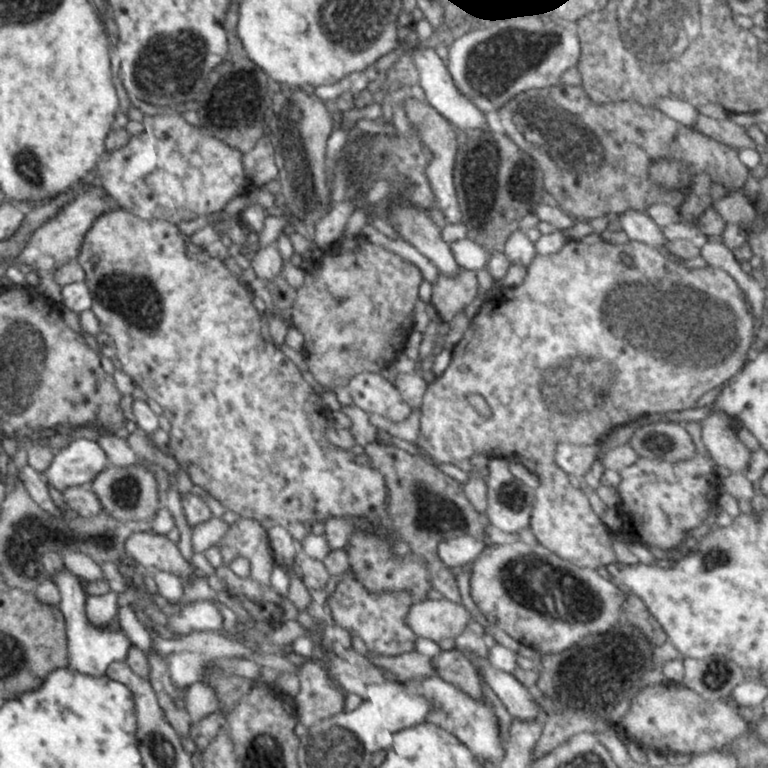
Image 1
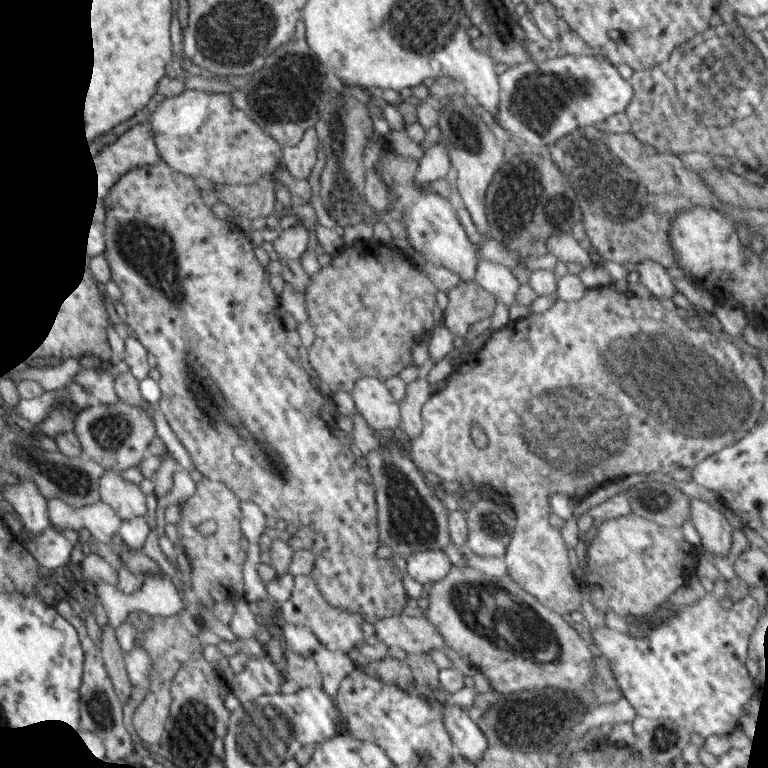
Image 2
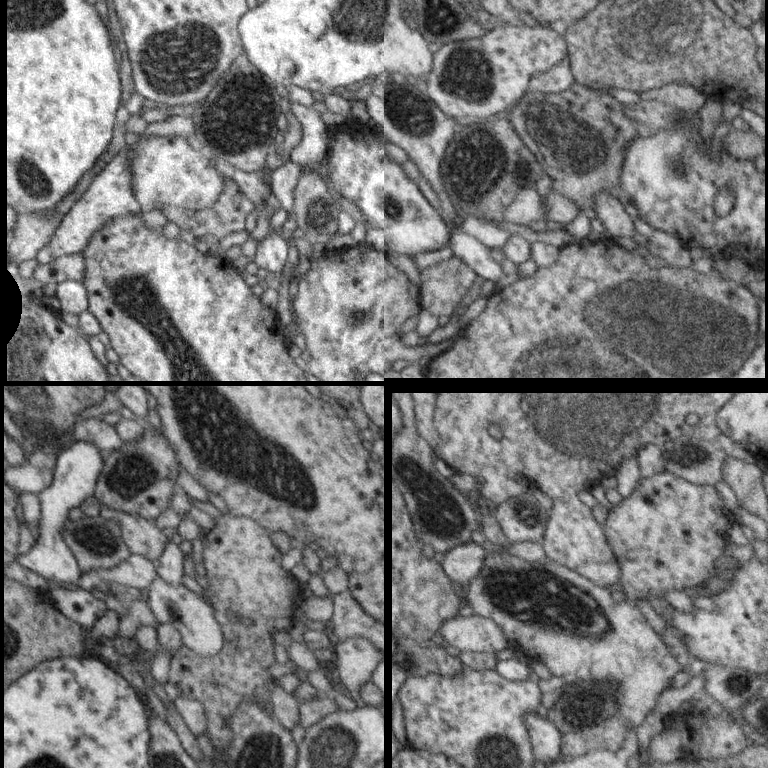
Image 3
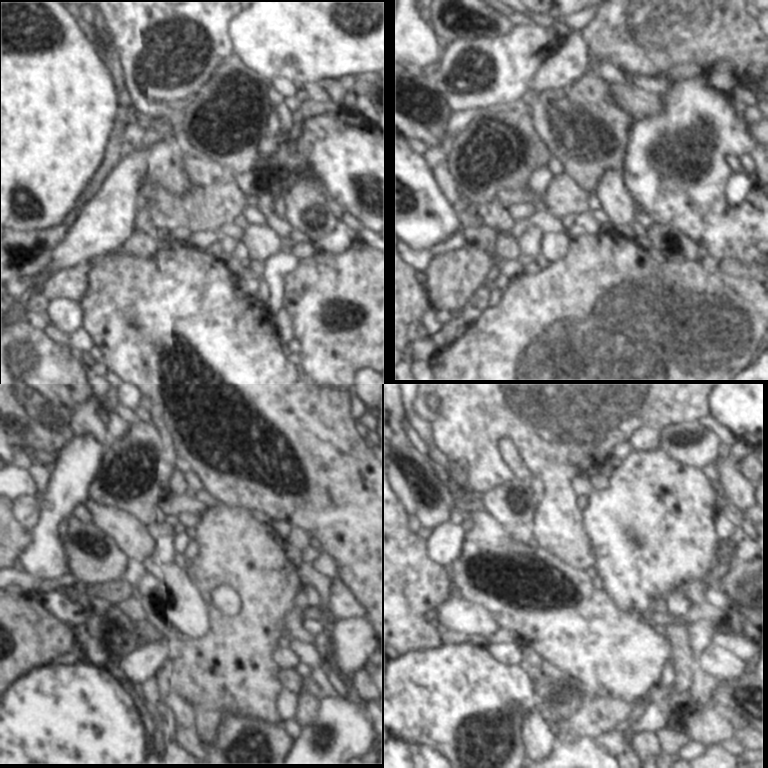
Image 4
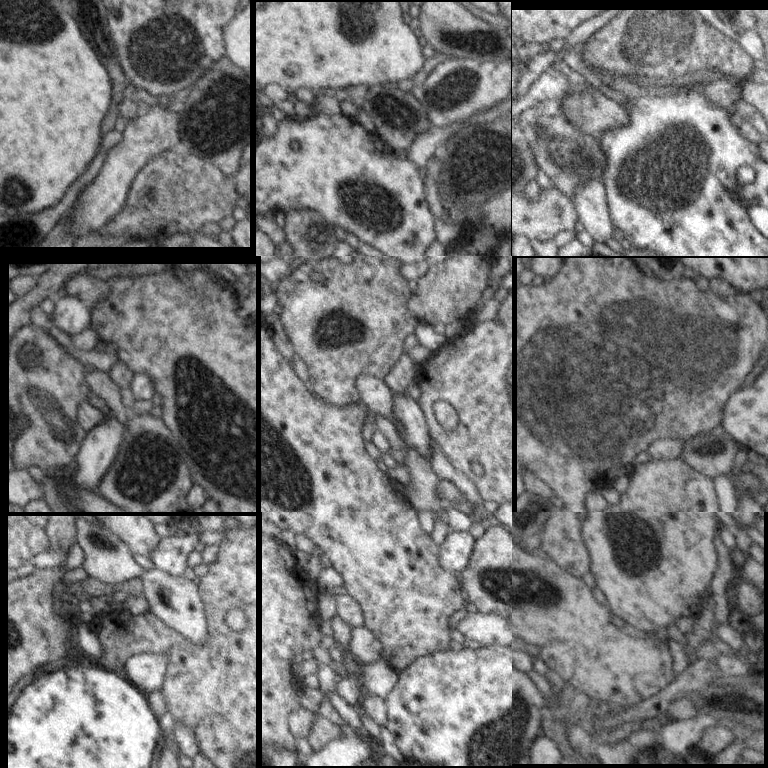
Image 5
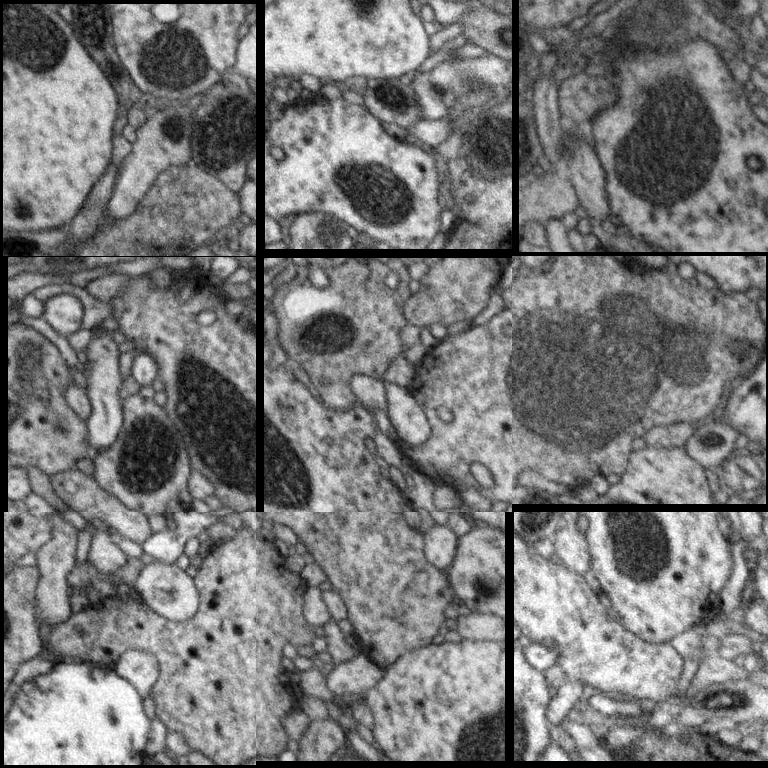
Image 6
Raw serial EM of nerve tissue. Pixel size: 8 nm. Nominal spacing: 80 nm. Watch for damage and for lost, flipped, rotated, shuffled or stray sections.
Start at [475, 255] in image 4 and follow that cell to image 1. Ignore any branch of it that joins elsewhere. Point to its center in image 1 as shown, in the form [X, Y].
[449, 295]

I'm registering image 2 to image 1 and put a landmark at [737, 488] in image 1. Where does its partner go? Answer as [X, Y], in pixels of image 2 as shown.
[714, 557]

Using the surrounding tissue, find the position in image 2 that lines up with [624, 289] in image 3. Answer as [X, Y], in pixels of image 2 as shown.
[639, 341]

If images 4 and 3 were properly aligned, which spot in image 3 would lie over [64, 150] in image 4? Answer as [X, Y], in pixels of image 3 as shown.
[69, 135]

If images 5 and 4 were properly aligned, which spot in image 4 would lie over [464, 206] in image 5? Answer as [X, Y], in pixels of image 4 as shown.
[476, 190]

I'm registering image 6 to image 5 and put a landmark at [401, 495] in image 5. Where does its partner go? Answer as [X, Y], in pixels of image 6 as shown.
[403, 496]

